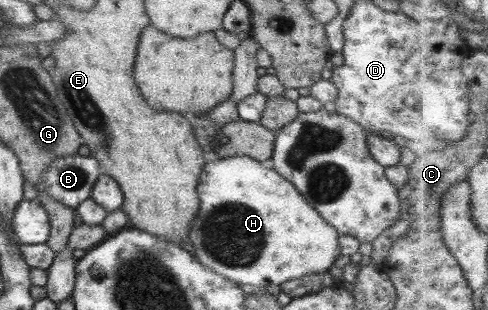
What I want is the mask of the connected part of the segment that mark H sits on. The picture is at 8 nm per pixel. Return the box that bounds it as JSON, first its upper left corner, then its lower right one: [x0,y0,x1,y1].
[189,155,340,289]

